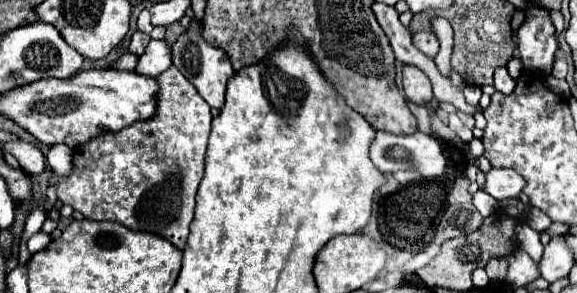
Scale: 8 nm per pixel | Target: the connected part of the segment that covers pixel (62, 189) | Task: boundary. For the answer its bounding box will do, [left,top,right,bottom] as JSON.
[50,66,212,250]

